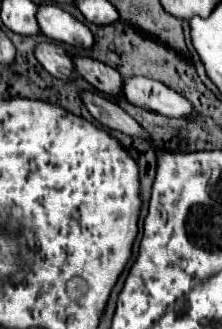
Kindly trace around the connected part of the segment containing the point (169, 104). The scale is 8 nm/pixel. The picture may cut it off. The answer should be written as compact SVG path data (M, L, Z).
M128 77L122 81L122 95L136 107L166 115L166 117L186 117L192 115L192 105L188 99L172 91L160 81L148 77Z

